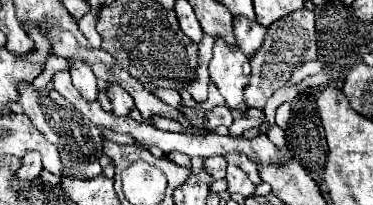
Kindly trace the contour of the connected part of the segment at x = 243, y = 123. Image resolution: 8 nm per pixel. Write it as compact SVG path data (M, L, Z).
M244 117L236 119L229 127L229 135L233 137L240 137L246 130L259 127L261 124L262 121L260 119L250 119Z

